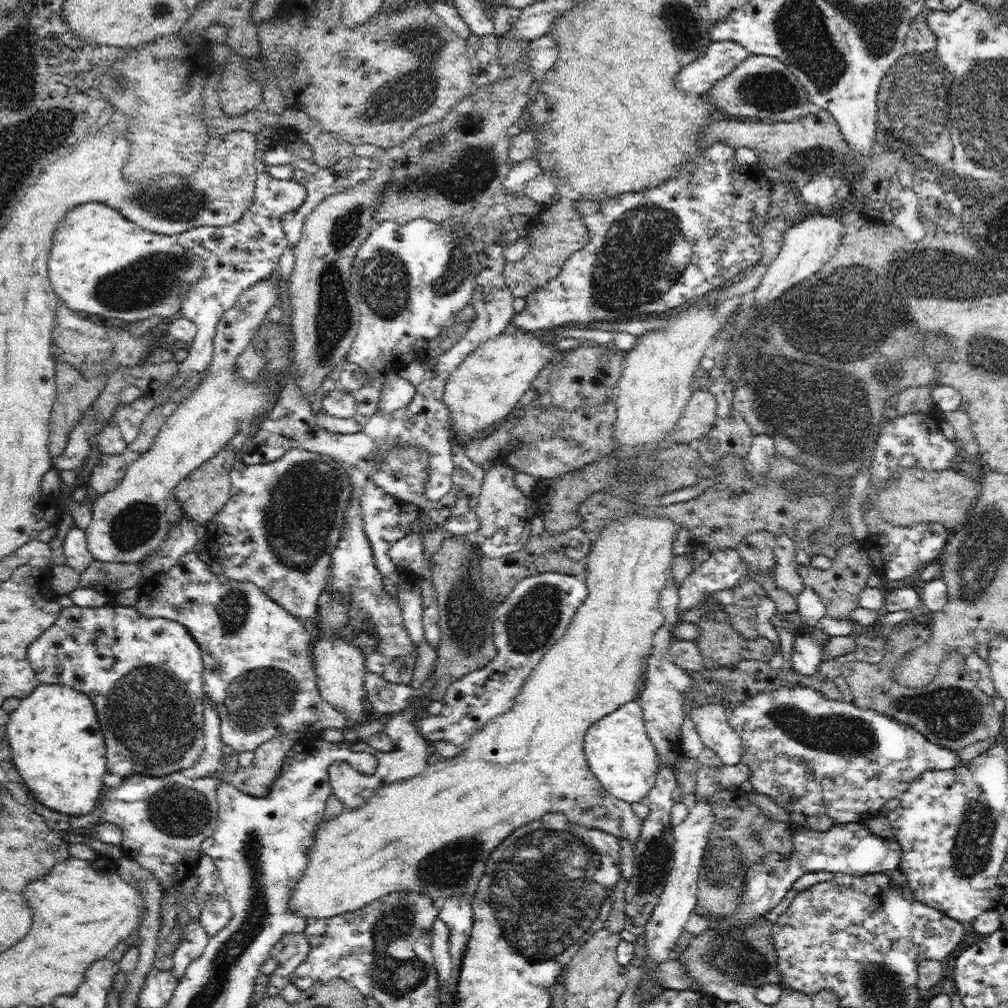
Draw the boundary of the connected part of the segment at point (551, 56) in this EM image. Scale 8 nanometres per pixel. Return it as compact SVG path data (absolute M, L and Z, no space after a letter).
M551 33L529 42L525 60L535 80L540 82L557 61L559 53L557 44L558 42L551 37Z

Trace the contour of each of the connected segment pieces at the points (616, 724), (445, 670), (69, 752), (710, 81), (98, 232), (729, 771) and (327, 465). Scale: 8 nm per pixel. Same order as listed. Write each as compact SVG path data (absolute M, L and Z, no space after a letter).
M638 698L594 722L584 736L583 747L590 771L609 794L629 805L645 801L657 780L658 753L647 735Z
M447 534L444 542L440 545L440 550L434 553L434 556L429 560L430 571L432 571L431 584L435 588L436 599L439 606L439 625L442 631L442 640L436 648L438 658L434 664L436 684L428 694L428 698L432 701L438 700L443 702L446 690L452 682L460 680L465 674L484 668L497 655L497 648L493 643L493 621L491 608L484 602L482 591L478 594L478 590L472 586L470 580L470 558L474 554L474 550L478 548L472 546L470 541L464 535Z
M40 683L10 713L6 734L14 766L44 806L78 816L96 806L104 786L106 746L88 695L68 686Z
M712 41L701 57L679 72L675 80L676 89L700 95L709 93L721 78L730 74L748 55L749 52L736 42Z
M88 202L70 210L68 218L60 224L60 230L56 230L47 269L52 289L71 310L101 314L104 319L116 318L127 323L147 320L150 316L169 321L179 316L182 300L190 286L200 280L204 259L181 247L175 236L144 230L110 206Z
M742 761L735 765L722 765L715 767L698 767L697 786L694 799L707 800L712 794L720 790L730 790L741 787L749 780L748 766Z
M293 448L284 453L282 457L274 462L267 462L264 465L247 465L244 462L236 461L230 468L231 495L226 504L215 514L208 525L209 541L207 541L207 553L222 567L222 574L234 582L250 581L257 587L264 590L268 597L274 602L288 610L296 618L303 618L307 621L316 622L318 616L318 598L326 588L326 576L328 566L331 565L331 554L340 540L340 530L344 526L344 514L346 506L352 498L352 483L350 479L352 467L343 461L337 461L330 455L321 455L300 448Z

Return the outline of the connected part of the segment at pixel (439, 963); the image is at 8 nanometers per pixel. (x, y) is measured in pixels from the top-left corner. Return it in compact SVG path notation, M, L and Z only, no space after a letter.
M439 917L432 927L431 953L435 960L435 967L439 976L439 986L442 988L450 978L453 969L453 960L449 951L449 928Z

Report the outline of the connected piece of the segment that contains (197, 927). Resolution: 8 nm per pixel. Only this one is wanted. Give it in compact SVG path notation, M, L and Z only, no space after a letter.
M192 921L182 930L181 943L173 956L173 967L171 970L174 976L180 979L184 976L185 968L192 960L196 960L208 944L207 932L203 930L199 921Z

